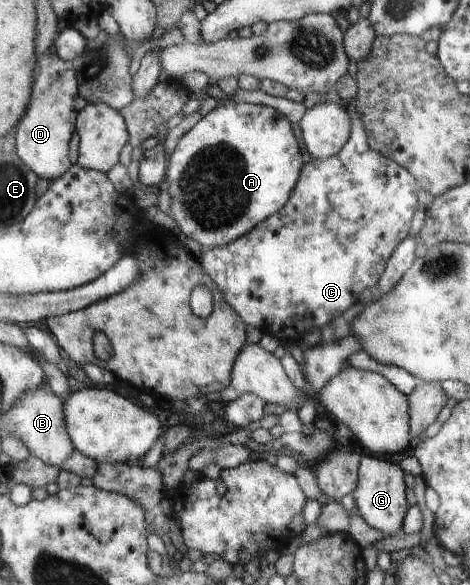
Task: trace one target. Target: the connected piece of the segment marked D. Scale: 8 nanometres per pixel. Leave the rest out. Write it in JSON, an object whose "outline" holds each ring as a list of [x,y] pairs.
{"outline":[[[50,54],[42,55],[38,59],[38,67],[38,79],[34,79],[34,103],[30,103],[26,119],[18,123],[16,139],[22,163],[46,183],[50,183],[70,171],[74,164],[70,159],[70,142],[75,133],[78,113],[86,107],[88,101],[81,95],[77,67],[73,61],[64,61]]]}

